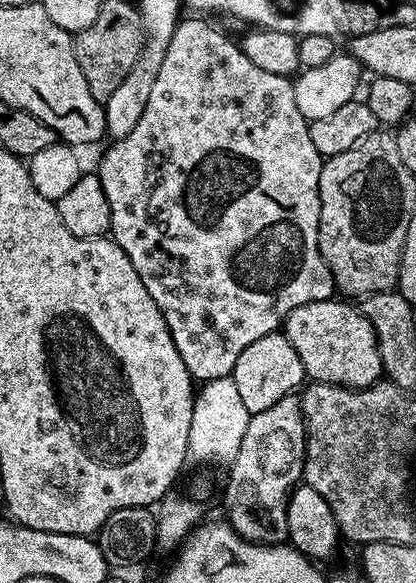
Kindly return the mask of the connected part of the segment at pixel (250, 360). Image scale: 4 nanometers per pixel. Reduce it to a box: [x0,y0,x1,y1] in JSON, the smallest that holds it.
[98,17,334,415]

